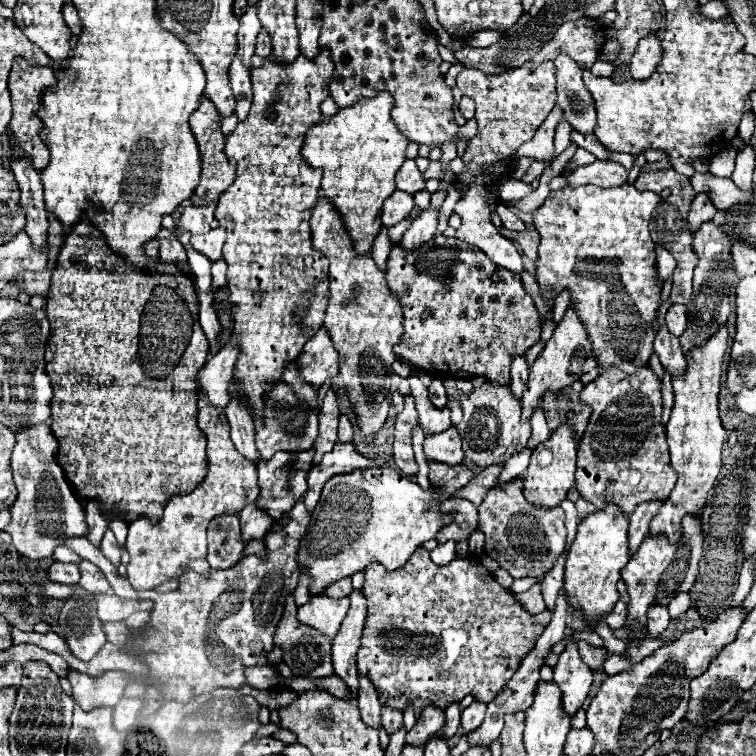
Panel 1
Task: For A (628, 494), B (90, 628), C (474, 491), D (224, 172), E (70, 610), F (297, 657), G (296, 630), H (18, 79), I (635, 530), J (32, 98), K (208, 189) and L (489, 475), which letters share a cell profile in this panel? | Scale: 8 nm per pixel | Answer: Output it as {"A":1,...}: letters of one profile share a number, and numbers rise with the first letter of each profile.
{"A":1,"B":2,"C":3,"D":4,"E":2,"F":5,"G":5,"H":6,"I":7,"J":6,"K":4,"L":3}

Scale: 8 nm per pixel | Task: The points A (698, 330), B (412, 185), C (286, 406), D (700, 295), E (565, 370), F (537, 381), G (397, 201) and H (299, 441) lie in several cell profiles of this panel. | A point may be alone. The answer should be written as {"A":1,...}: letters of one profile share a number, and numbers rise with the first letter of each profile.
{"A":1,"B":2,"C":3,"D":1,"E":4,"F":4,"G":5,"H":3}

